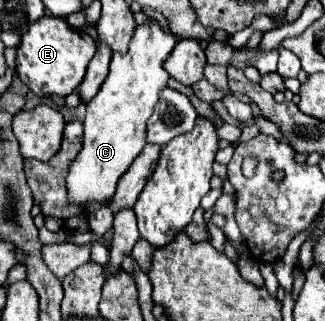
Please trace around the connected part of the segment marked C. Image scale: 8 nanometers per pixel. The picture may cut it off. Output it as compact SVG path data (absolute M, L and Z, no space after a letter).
M151 19L135 29L125 55L113 53L103 85L87 105L87 115L83 121L83 149L71 161L65 177L69 205L85 207L93 201L109 203L115 195L119 177L129 169L133 159L147 143L145 123L153 113L157 93L167 87L169 79L169 73L161 65L169 57L175 43L177 39L171 33L163 33L159 23Z

